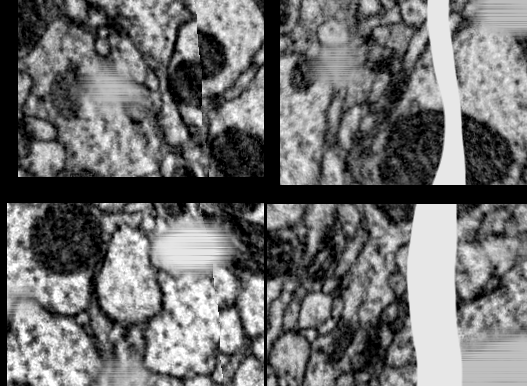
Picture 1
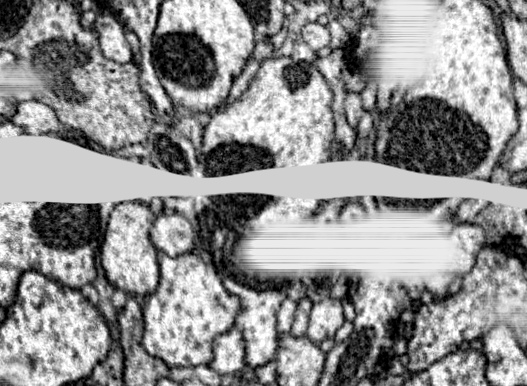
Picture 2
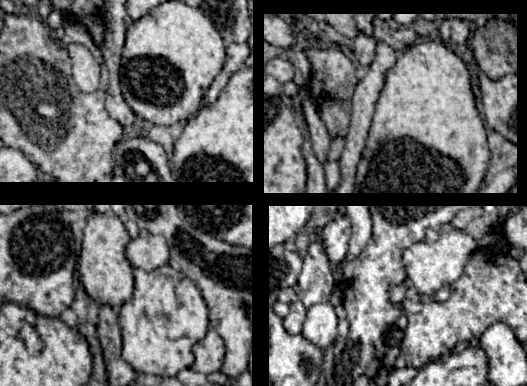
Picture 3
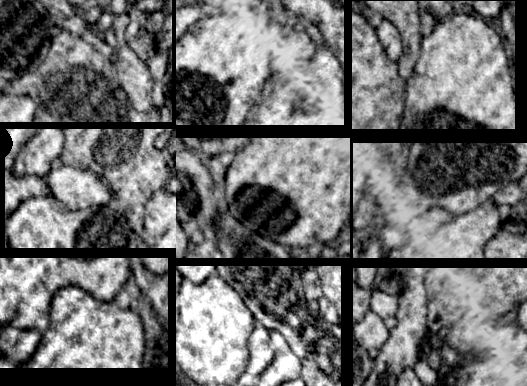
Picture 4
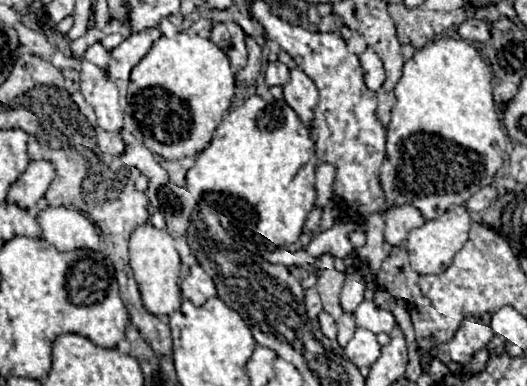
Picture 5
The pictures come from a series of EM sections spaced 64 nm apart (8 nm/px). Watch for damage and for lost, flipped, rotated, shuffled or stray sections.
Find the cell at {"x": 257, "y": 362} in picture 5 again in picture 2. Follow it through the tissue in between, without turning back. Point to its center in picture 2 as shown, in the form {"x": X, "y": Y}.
{"x": 230, "y": 359}

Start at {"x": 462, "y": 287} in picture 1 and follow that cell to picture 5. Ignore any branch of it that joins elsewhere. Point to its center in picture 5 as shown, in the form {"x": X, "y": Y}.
{"x": 431, "y": 248}

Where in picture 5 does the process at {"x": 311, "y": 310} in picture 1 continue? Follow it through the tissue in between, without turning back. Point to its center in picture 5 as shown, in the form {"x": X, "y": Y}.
{"x": 365, "y": 351}

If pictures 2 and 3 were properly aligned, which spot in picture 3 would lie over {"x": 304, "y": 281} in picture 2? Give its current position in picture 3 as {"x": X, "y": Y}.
{"x": 297, "y": 288}

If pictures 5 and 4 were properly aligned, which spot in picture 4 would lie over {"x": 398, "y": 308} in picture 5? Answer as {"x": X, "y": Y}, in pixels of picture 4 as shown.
{"x": 410, "y": 292}

